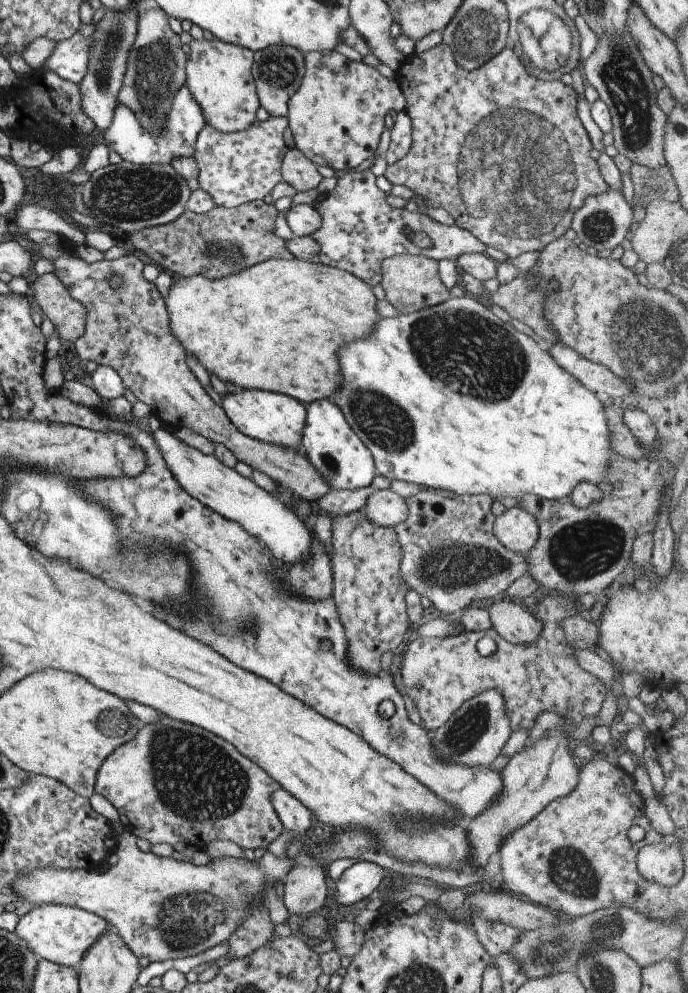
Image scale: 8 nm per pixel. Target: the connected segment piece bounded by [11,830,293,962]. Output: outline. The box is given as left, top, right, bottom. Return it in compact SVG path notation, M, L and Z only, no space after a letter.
M123 830L120 836L118 837L117 844L113 852L117 856L117 862L113 866L110 866L107 872L103 872L101 874L97 874L96 871L88 871L88 870L69 870L60 869L60 868L35 868L33 872L29 872L29 874L25 874L25 876L17 876L13 882L11 882L11 890L13 890L13 894L15 894L15 898L17 901L21 903L27 902L27 904L57 904L57 905L67 905L67 906L75 906L77 908L81 908L86 910L87 912L91 912L99 916L99 918L103 918L103 920L107 921L109 927L113 932L117 933L117 936L123 940L123 942L127 945L127 948L131 950L131 952L136 956L147 956L150 962L167 960L167 959L178 959L182 957L192 957L196 954L203 952L207 949L212 948L213 946L227 940L231 933L235 928L239 928L241 926L241 920L243 920L244 916L247 916L247 912L249 912L249 908L251 908L251 904L263 905L264 901L264 889L266 886L271 885L272 888L280 882L284 883L285 876L287 876L287 872L289 872L289 868L293 866L293 860L289 860L287 856L283 856L281 858L277 858L273 856L269 851L265 851L265 853L260 857L259 860L245 860L244 858L234 858L228 856L222 856L219 858L209 859L205 866L195 866L190 861L181 862L175 860L172 857L160 857L156 854L153 854L151 851L148 853L144 853L139 851L135 846L135 837Z

